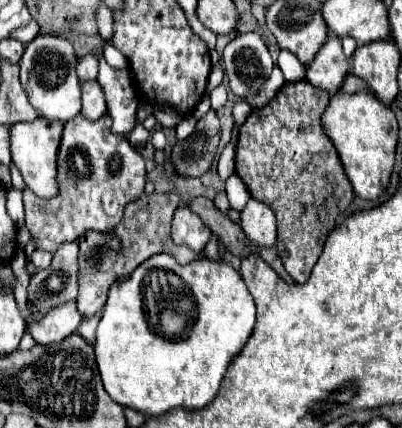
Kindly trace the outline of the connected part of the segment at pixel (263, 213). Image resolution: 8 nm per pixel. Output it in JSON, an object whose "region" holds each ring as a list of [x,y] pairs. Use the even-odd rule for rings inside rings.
{"region":[[[249,200],[241,210],[239,224],[249,240],[253,240],[257,246],[269,248],[275,244],[275,216],[265,204]]]}

